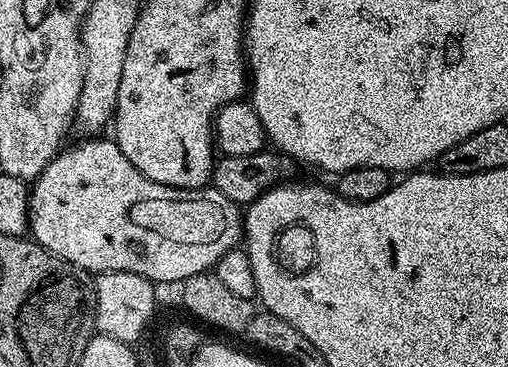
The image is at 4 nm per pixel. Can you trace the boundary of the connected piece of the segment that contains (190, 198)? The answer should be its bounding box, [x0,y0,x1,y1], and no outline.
[28,139,242,283]

